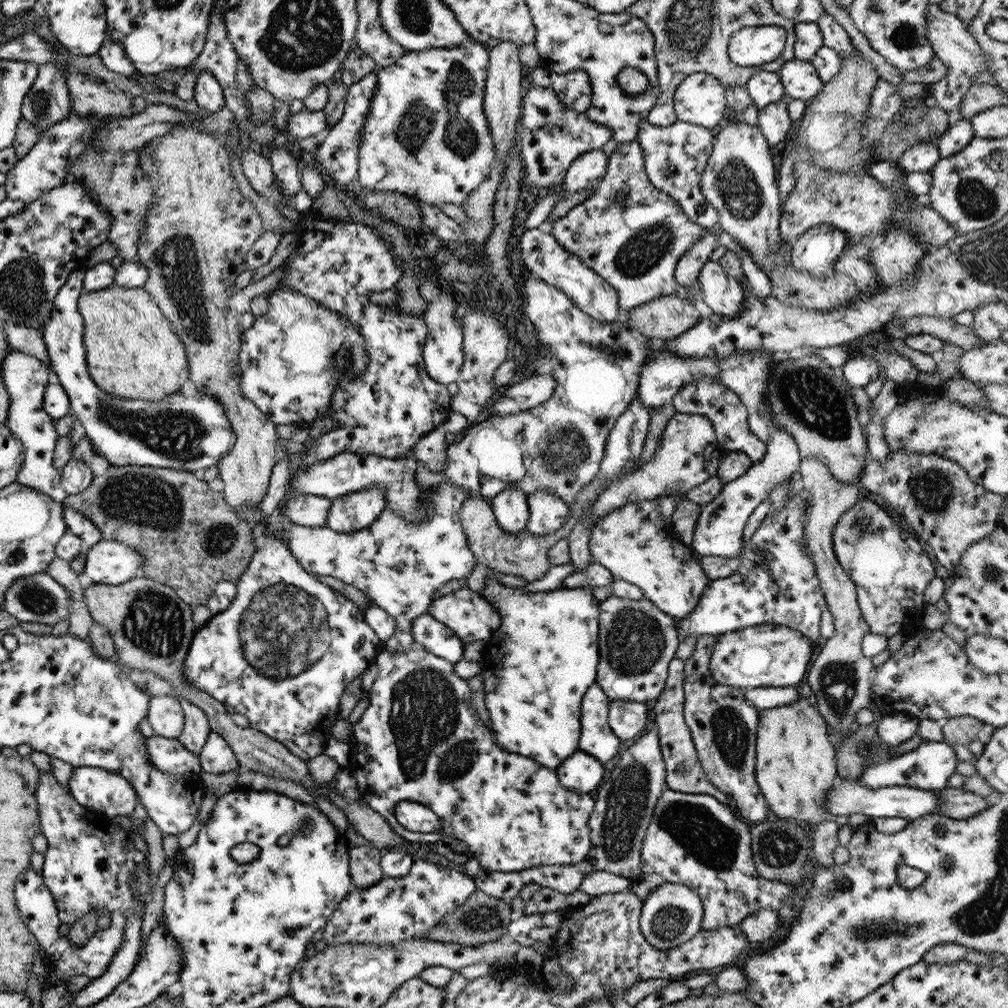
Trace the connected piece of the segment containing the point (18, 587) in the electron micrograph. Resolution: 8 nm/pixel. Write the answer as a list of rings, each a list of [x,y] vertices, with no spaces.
[[[36,572],[34,576],[16,580],[13,586],[8,588],[3,604],[4,610],[7,610],[20,622],[40,622],[40,624],[49,624],[54,627],[58,621],[70,618],[70,598],[68,598],[66,588],[58,584],[46,572],[40,574]]]

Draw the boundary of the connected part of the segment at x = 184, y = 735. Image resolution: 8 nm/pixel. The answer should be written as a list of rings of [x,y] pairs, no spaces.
[[[179,700],[184,713],[184,729],[177,739],[184,744],[186,749],[200,756],[200,751],[202,751],[202,747],[204,747],[204,743],[212,731],[208,717],[201,708],[189,701]]]

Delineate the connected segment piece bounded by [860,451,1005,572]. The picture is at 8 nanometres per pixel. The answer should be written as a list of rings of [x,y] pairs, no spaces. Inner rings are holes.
[[[890,451],[886,463],[876,463],[868,457],[860,481],[863,482],[866,494],[885,504],[890,512],[896,512],[906,524],[910,524],[910,528],[920,542],[929,551],[935,552],[935,561],[940,564],[940,567],[950,572],[960,565],[962,554],[970,544],[986,538],[1001,523],[999,510],[1005,500],[1004,496],[993,494],[975,484],[974,480],[959,465],[937,455]]]

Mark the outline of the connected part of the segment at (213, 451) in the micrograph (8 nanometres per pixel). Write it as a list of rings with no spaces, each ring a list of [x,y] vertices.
[[[69,268],[69,276],[58,293],[52,299],[50,317],[43,328],[43,338],[50,358],[50,366],[58,376],[59,383],[68,394],[72,412],[76,412],[78,423],[86,431],[86,437],[98,457],[106,458],[111,466],[136,465],[176,471],[207,470],[218,465],[222,458],[233,448],[234,433],[226,409],[218,397],[204,396],[197,391],[192,397],[185,397],[181,391],[164,397],[164,400],[124,399],[108,393],[92,380],[86,364],[85,346],[83,343],[84,323],[78,310],[78,298],[82,295],[83,280],[86,269]]]

